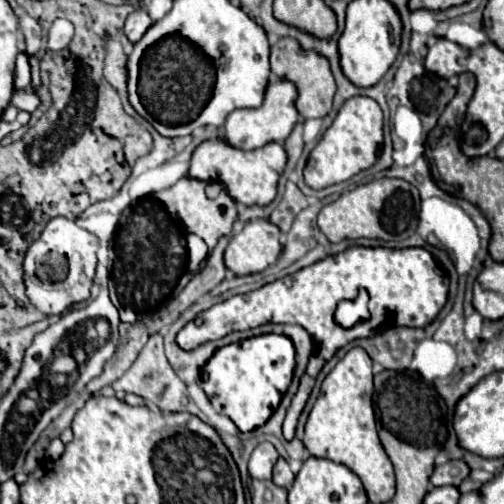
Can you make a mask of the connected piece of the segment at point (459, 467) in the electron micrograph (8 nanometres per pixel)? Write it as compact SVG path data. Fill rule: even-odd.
M438 455L433 473L430 477L432 486L460 486L460 482L468 476L470 468L464 460L449 460L445 455Z

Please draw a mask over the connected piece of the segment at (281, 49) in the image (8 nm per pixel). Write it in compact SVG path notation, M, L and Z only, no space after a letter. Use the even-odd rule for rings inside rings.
M286 36L286 38L280 38L274 44L274 52L270 54L270 66L272 66L276 76L288 78L298 86L296 108L306 120L326 116L332 110L332 100L334 100L334 94L336 94L336 82L332 78L328 58L316 54L314 50L308 50L308 52L300 50L300 44L294 38Z

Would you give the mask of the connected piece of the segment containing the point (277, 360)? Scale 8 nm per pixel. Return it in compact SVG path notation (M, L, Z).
M282 334L252 336L216 350L200 370L202 390L218 412L230 416L240 432L252 432L266 424L290 386L294 372L294 346Z

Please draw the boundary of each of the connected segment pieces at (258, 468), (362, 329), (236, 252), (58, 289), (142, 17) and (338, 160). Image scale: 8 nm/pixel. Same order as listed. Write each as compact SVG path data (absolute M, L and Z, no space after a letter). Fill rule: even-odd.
M260 442L248 462L248 472L256 480L270 480L272 478L272 468L278 460L278 452L270 442Z
M352 246L336 256L328 256L312 266L298 270L292 276L266 284L254 292L232 296L220 304L198 314L192 322L188 322L176 336L176 342L182 350L194 350L196 346L224 338L236 330L258 328L262 324L300 324L304 326L314 342L316 356L308 362L308 376L316 376L324 366L322 360L330 360L342 346L352 342L354 338L366 338L374 334L376 328L388 326L428 326L448 296L448 278L438 272L438 262L424 248L364 248ZM358 288L366 288L370 294L370 320L368 324L358 324L344 330L334 320L336 304L344 298L356 298Z
M252 220L230 238L224 260L234 274L264 272L282 252L280 228L268 220Z
M52 218L42 236L30 244L24 260L24 282L30 302L44 314L54 316L66 312L72 304L80 304L90 298L90 288L96 272L98 238L80 228L68 218Z
M138 8L138 10L134 10L134 12L126 18L124 34L126 34L126 38L128 38L130 42L138 42L138 40L142 38L142 34L148 30L150 24L152 24L150 16L148 16L142 8Z
M366 96L348 98L348 102L344 102L338 116L334 118L332 126L324 132L322 140L310 152L310 158L304 170L306 184L310 188L320 190L332 184L340 184L350 176L358 174L360 170L370 168L378 160L378 154L382 148L382 140L384 140L382 126L384 126L382 110L372 98L366 98Z

